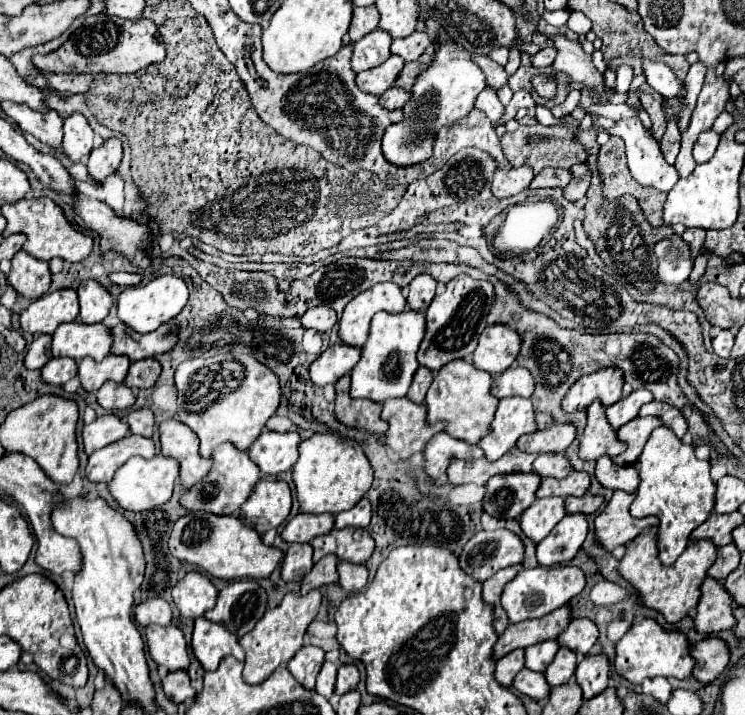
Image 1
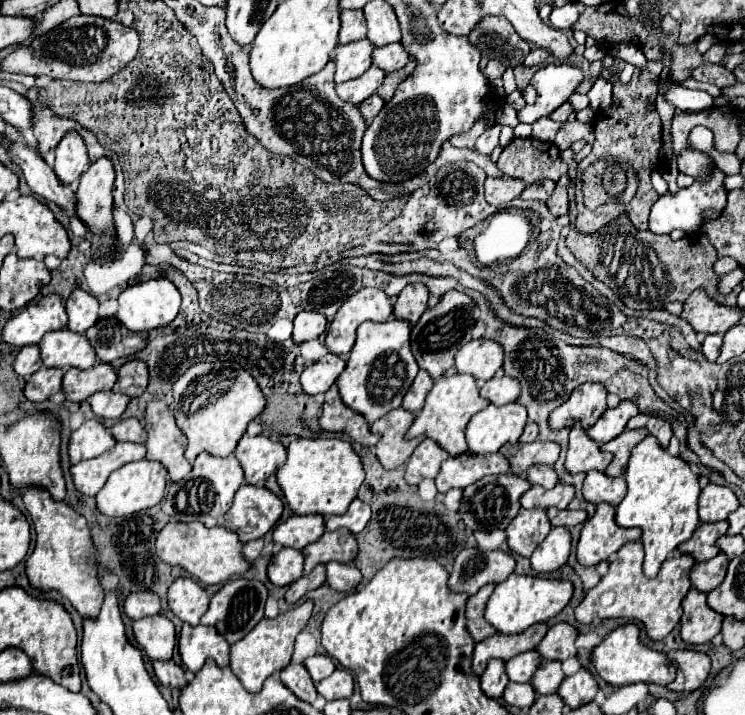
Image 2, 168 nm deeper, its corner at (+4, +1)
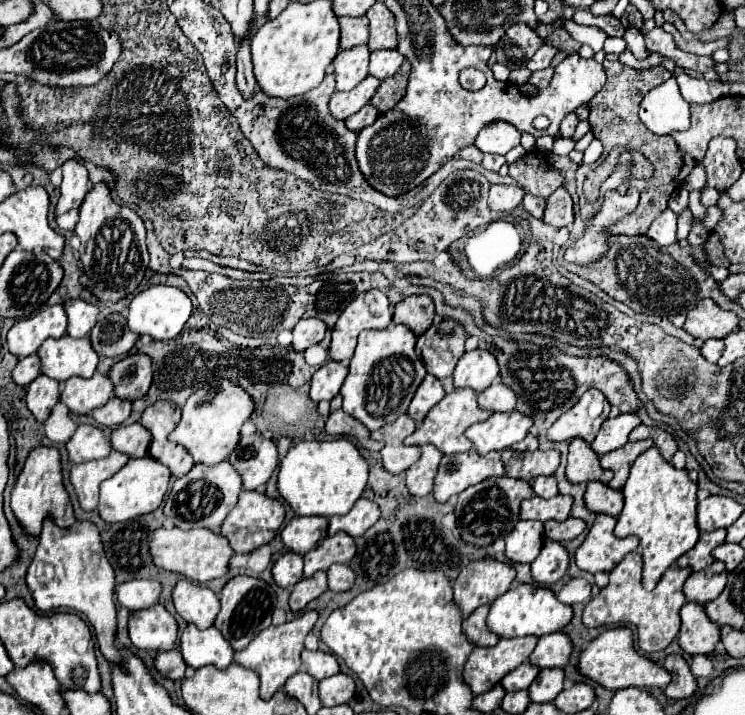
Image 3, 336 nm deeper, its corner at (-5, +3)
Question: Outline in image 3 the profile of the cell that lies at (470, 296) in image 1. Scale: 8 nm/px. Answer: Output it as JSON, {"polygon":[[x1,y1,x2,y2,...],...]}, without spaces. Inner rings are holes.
{"polygon":[[442,320,440,324,432,324,422,336,418,336,416,350,428,374,446,378,452,376,456,362,464,354,464,342,464,328,456,322]]}

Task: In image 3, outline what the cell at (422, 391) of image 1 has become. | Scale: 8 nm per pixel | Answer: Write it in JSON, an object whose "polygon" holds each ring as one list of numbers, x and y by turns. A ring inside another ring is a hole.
{"polygon":[[428,374,422,384,418,386,412,402,410,402,410,408,408,408,408,416,416,422,416,424,422,424,424,416,444,398,444,388,440,384,440,380,436,380,432,374]]}

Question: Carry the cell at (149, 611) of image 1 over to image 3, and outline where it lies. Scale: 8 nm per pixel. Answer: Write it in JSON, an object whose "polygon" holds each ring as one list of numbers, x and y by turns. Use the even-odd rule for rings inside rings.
{"polygon":[[128,580,124,584,118,584,114,594,124,608,136,612,156,604,160,598,160,590,162,586,156,580]]}

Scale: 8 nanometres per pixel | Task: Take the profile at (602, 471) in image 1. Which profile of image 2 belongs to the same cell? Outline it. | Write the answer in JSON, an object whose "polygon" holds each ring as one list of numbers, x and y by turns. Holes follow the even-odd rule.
{"polygon":[[599,470,587,472,585,484,583,484,583,498,587,502,593,502,593,504,609,502,609,504,617,506,625,494,627,494,627,482,623,476,611,478]]}

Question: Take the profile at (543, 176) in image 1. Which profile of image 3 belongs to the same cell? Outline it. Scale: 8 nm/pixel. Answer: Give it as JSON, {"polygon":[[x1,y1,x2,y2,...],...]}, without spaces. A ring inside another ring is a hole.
{"polygon":[[526,194,524,200,522,200,522,206,524,206,524,210,526,210,530,216,534,216,534,218,540,220,540,218,542,218,542,212,544,212,544,206,546,206,546,200]]}

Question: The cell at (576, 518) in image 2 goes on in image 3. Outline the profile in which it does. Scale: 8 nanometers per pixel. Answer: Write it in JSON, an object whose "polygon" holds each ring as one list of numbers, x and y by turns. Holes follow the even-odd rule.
{"polygon":[[568,518,564,522,546,522,544,524,544,538,552,540,552,542,568,542,574,540,576,536,580,536,584,532,586,524,578,518]]}

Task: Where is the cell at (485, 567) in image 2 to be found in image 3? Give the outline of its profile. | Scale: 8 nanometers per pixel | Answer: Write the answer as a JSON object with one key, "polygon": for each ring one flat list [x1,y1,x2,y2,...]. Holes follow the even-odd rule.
{"polygon":[[476,560,464,566,454,582,454,602,468,618,478,606,492,604,514,582,514,568,498,560]]}

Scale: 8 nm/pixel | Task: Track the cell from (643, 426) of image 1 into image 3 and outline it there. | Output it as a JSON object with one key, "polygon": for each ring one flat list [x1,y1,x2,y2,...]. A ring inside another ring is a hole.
{"polygon":[[640,440,640,442,628,442,626,446,622,446,620,450,614,450,614,454,604,454,600,458,600,466,604,470,612,470,614,478,610,480,610,488,620,490,630,474,630,466,634,464,634,460,646,452,652,446,652,440]]}

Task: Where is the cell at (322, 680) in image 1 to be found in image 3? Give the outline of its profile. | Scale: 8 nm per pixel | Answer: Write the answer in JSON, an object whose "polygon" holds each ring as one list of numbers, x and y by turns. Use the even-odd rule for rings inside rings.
{"polygon":[[304,650,302,652,302,662,304,662,304,670,314,676,316,680,322,680,322,678,328,678,328,676,334,676,340,672,338,668,338,662,332,654,328,652,322,652,322,650]]}

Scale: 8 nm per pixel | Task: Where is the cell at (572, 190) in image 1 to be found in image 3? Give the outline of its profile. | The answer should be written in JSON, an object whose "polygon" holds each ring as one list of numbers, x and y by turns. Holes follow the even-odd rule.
{"polygon":[[558,188,548,200,546,200,546,210,544,218,546,224,554,228,564,228,574,222,574,210,572,210,572,198,566,192,566,188]]}

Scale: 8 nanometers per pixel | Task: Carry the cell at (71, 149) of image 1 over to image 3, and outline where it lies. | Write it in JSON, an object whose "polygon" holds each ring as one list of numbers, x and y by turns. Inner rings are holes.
{"polygon":[[68,160,62,164,62,184,60,184,60,200,56,204,54,216,62,216,70,212,72,208,78,208,84,200,84,196,90,192,90,180,88,180,88,170,84,168,82,162]]}

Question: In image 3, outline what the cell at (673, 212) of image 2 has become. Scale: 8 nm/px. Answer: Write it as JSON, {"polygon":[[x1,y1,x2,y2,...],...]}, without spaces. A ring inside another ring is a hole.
{"polygon":[[668,208,664,214,660,214,650,228,646,230,646,236,658,242,660,246,670,246,676,242,676,214]]}

